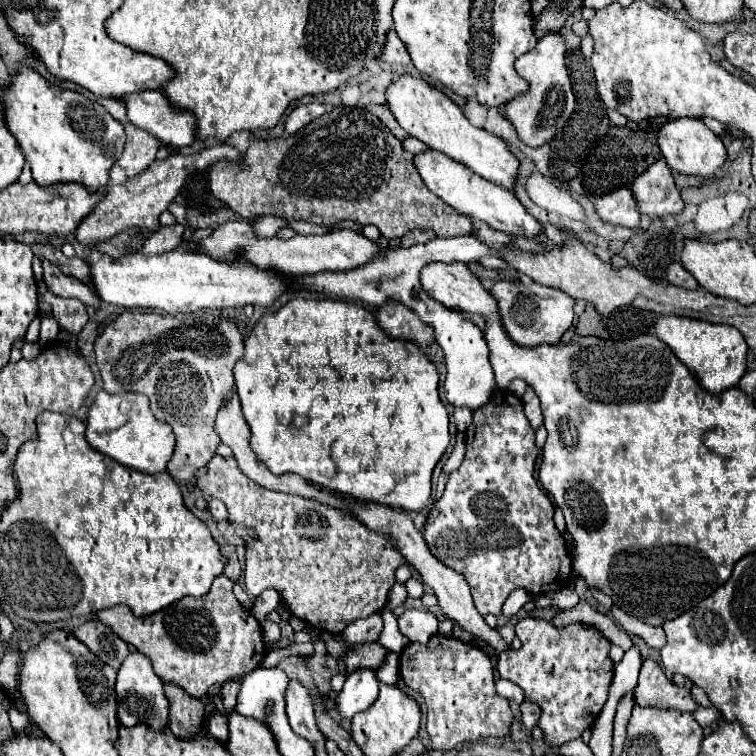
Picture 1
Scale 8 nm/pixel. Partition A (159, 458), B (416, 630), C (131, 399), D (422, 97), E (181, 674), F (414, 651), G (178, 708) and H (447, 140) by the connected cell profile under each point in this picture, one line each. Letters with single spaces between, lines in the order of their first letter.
A C
B
D H
E
F
G

